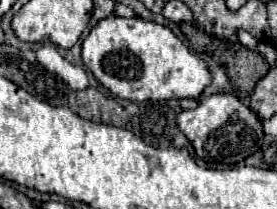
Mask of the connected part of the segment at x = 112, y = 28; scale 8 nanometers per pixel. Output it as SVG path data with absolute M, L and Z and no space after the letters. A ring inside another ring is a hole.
M105 17L81 43L81 59L93 77L119 99L167 101L195 99L211 83L209 69L165 25L141 17Z

